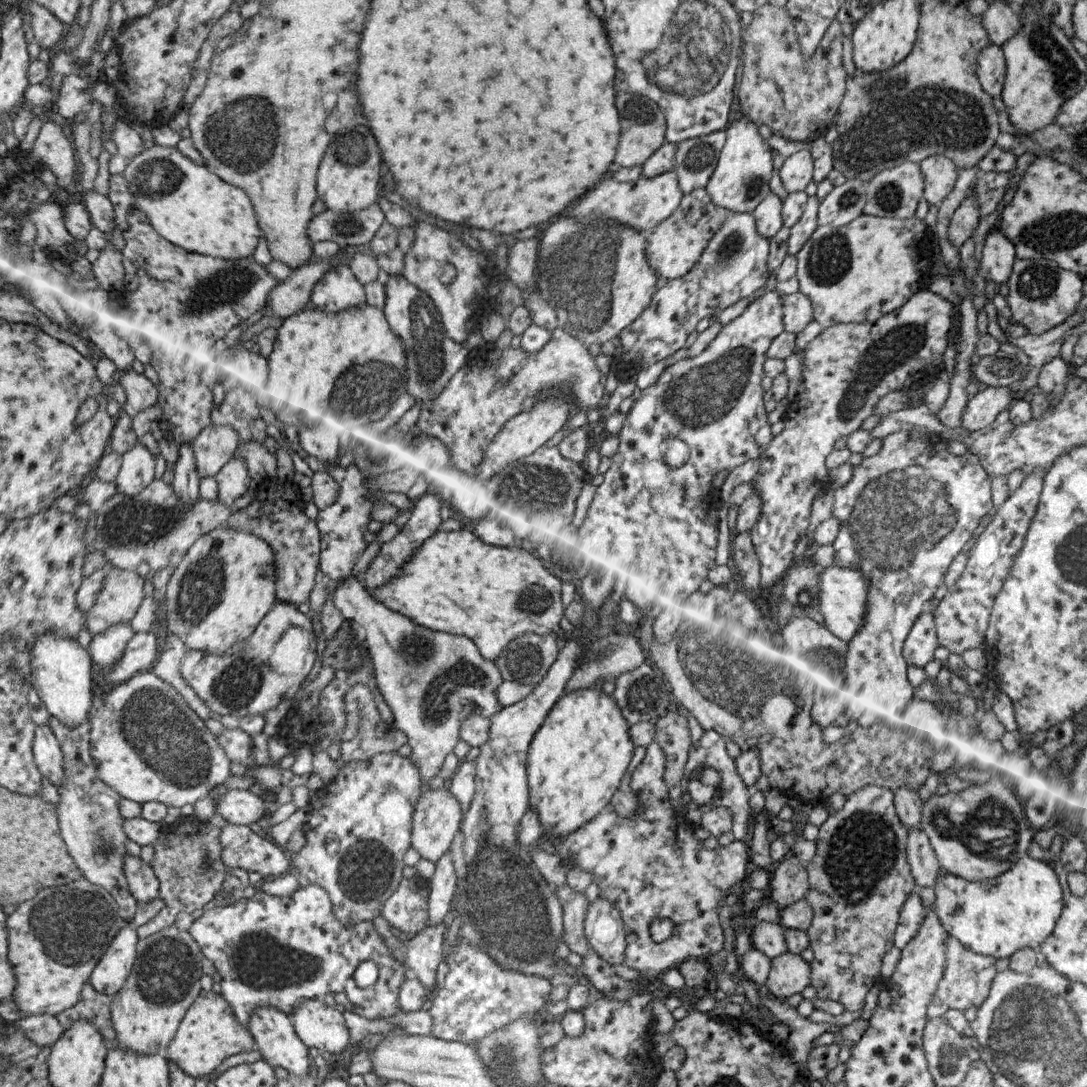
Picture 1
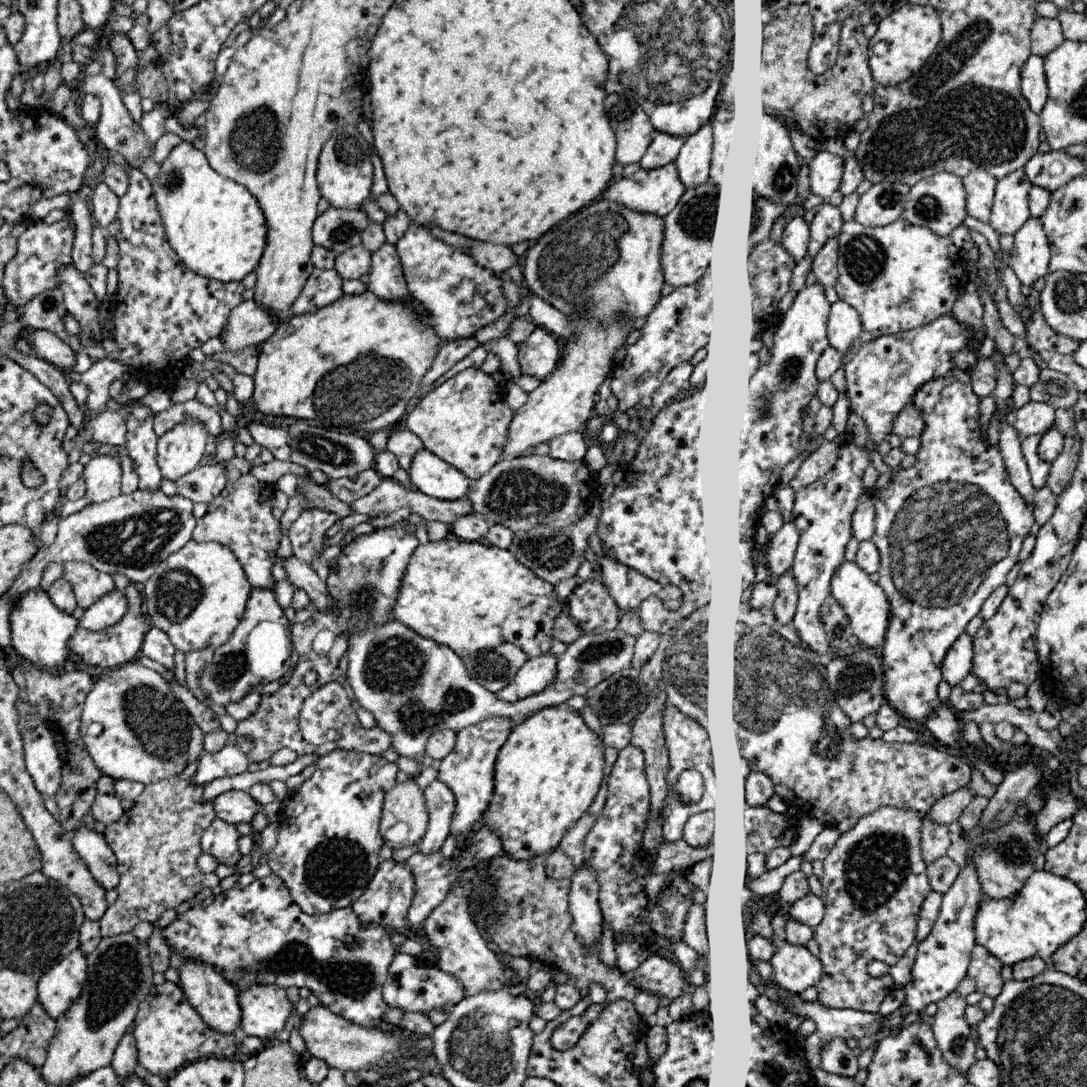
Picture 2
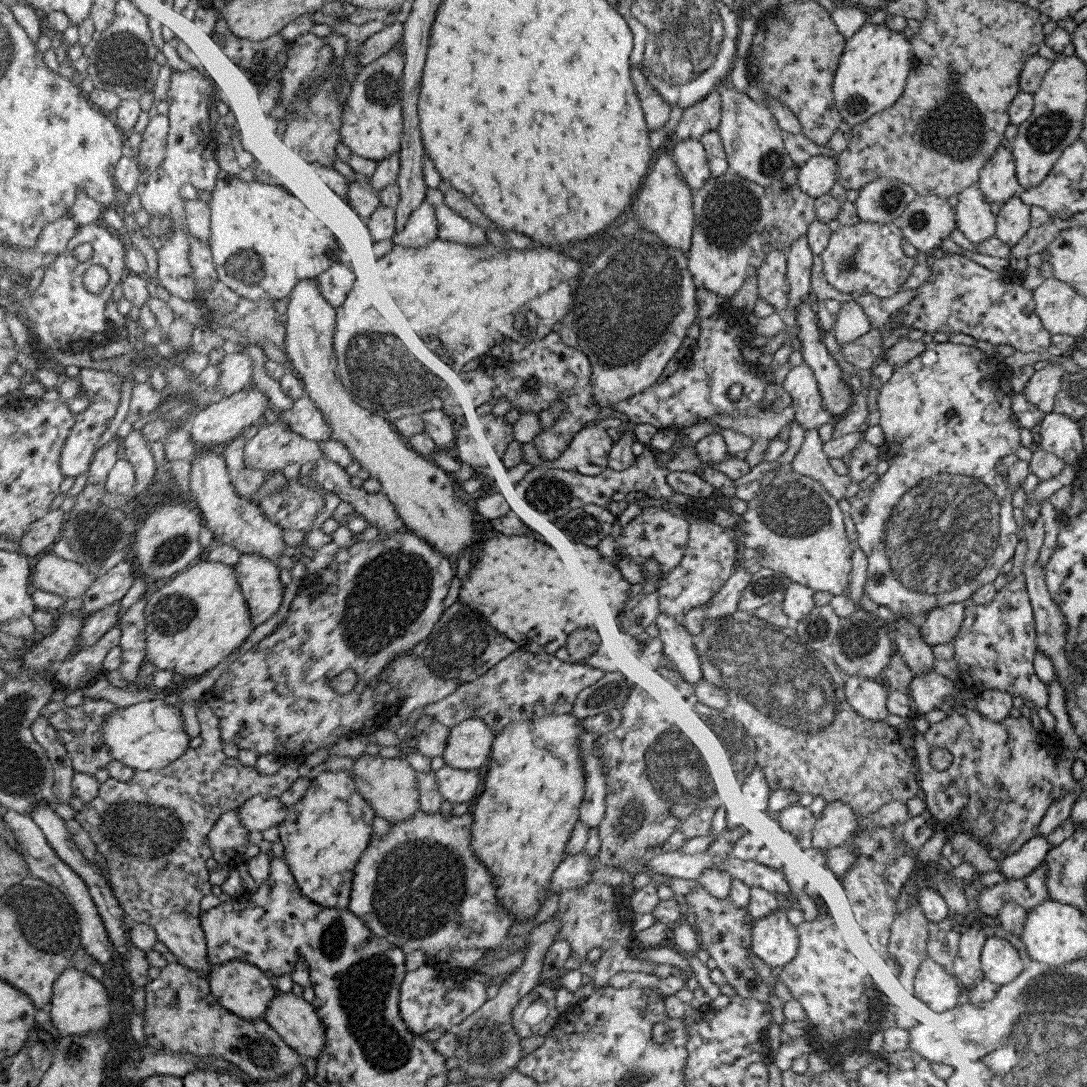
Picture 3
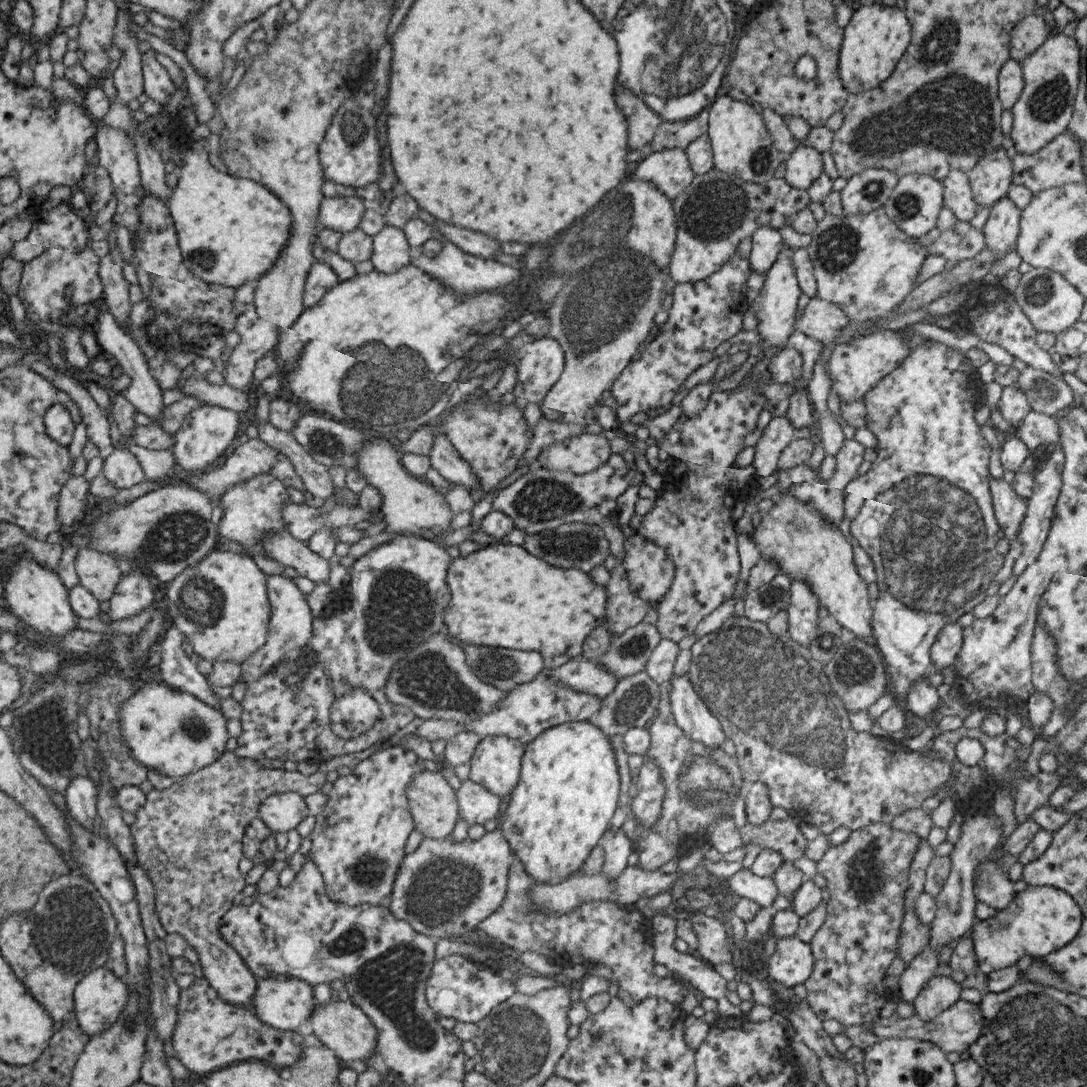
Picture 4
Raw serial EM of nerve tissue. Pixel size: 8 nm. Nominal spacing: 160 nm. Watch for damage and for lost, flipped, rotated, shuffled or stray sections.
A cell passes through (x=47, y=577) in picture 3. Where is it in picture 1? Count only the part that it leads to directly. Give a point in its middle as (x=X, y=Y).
(x=120, y=597)

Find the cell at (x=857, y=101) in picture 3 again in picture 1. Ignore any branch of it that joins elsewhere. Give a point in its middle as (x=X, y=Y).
(x=887, y=33)

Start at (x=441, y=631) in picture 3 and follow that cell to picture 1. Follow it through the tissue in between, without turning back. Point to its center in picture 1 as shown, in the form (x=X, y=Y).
(x=526, y=660)

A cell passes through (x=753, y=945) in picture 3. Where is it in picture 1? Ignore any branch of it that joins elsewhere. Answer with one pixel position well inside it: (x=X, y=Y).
(x=790, y=973)

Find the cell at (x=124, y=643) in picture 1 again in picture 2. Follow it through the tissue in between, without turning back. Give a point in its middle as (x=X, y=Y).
(x=105, y=614)

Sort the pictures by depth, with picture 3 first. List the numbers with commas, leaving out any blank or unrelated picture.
3, 4, 2, 1

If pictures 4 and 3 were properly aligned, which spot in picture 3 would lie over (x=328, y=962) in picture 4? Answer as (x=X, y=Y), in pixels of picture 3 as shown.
(x=295, y=968)

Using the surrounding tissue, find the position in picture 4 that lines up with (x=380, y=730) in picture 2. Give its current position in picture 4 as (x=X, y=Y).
(x=410, y=734)

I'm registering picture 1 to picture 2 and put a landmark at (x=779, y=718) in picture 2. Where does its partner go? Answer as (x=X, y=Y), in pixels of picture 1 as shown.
(x=766, y=711)

